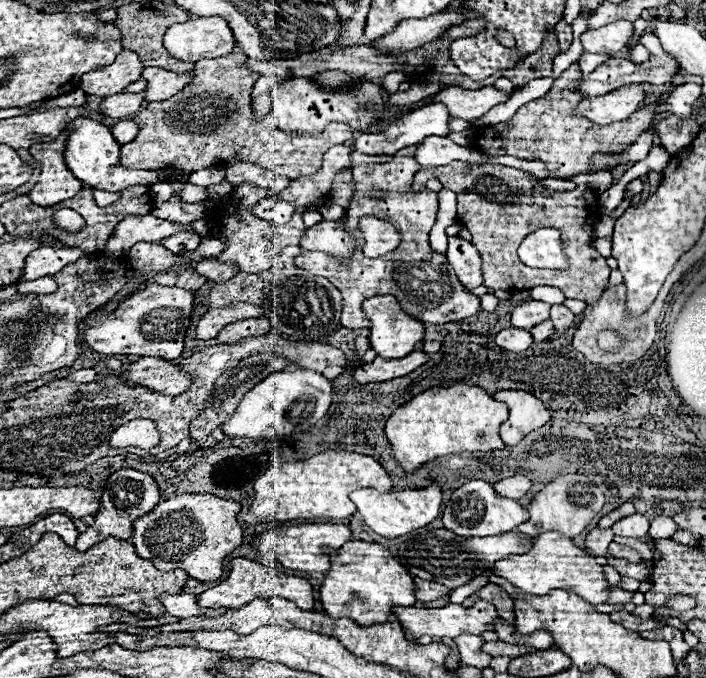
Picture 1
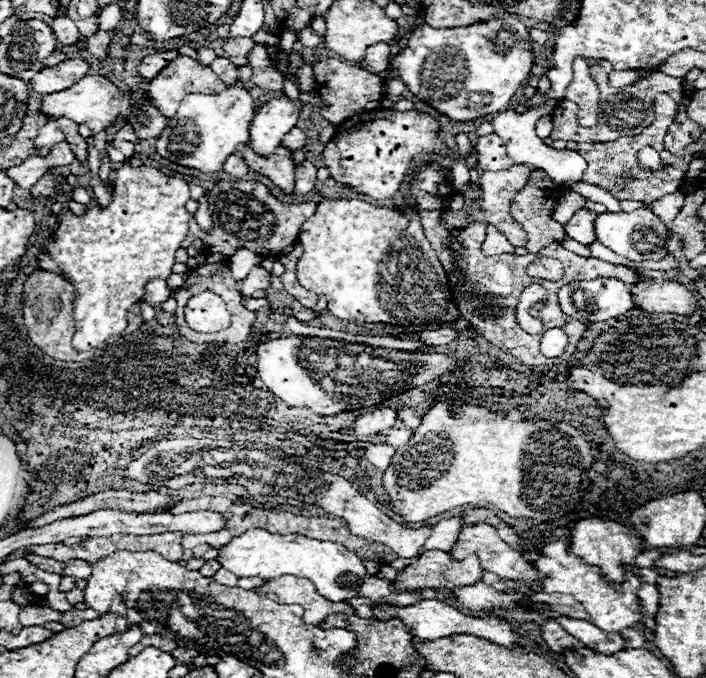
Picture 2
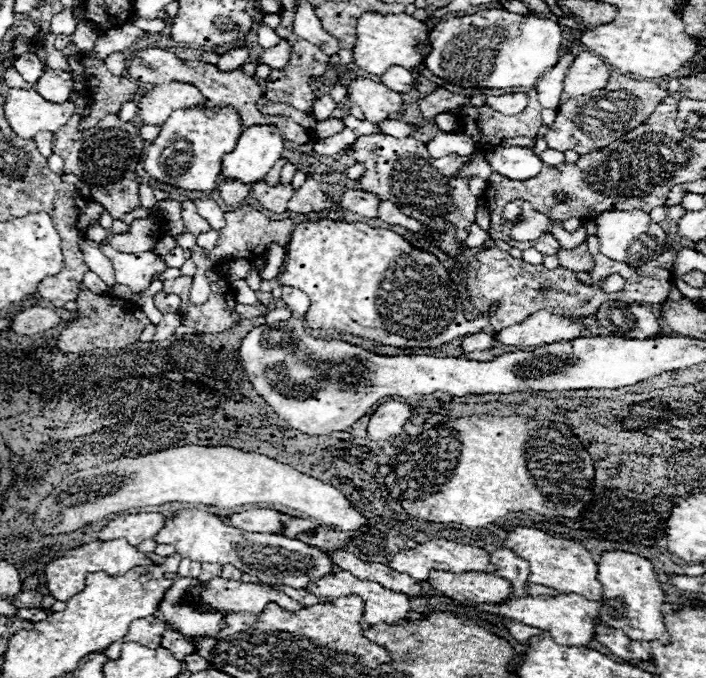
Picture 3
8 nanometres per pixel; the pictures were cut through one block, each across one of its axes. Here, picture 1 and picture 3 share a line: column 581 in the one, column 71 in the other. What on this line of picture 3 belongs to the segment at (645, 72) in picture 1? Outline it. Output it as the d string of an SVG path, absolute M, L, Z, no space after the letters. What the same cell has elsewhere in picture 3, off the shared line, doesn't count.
M44 70L44 74L34 84L34 90L48 102L68 102L72 94L70 74L62 70Z

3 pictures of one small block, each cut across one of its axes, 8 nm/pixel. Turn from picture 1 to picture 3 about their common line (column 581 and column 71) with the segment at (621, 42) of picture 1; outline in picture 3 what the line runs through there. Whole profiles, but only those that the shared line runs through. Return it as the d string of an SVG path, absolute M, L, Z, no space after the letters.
M78 24L76 26L76 32L70 36L70 40L76 44L76 48L80 52L92 50L94 44L96 44L96 38L98 38L98 34L88 24Z

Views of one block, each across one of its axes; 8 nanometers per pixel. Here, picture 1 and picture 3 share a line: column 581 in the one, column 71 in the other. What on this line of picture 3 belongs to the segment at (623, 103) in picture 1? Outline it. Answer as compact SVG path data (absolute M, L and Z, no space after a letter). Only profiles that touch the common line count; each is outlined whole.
M10 88L6 94L4 116L18 138L32 140L38 132L60 130L74 114L74 104L46 102L34 88Z

